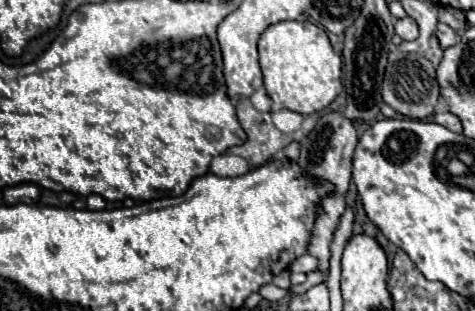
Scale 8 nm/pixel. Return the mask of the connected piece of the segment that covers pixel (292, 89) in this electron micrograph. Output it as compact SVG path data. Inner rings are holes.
M278 22L264 30L258 40L264 88L272 98L272 112L290 110L314 114L330 106L342 90L342 62L332 50L326 32L312 22Z

